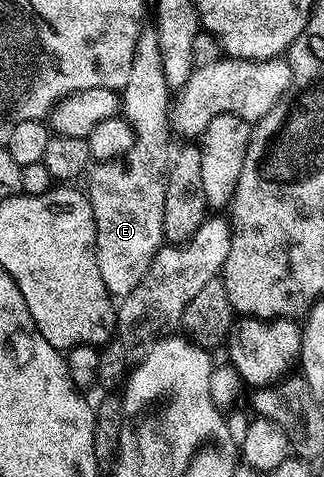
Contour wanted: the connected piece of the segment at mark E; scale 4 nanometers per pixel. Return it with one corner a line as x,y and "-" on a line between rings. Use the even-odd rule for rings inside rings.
149,23
142,28
135,43
135,59
131,59
131,76
120,95
121,113
131,123
137,141
122,160
102,161
94,164
87,173
87,196
97,228
99,275
103,275
103,283
114,299
131,295
131,291
139,287
165,241
163,199
165,175
171,160
171,86
163,75
163,55
159,51
156,24

